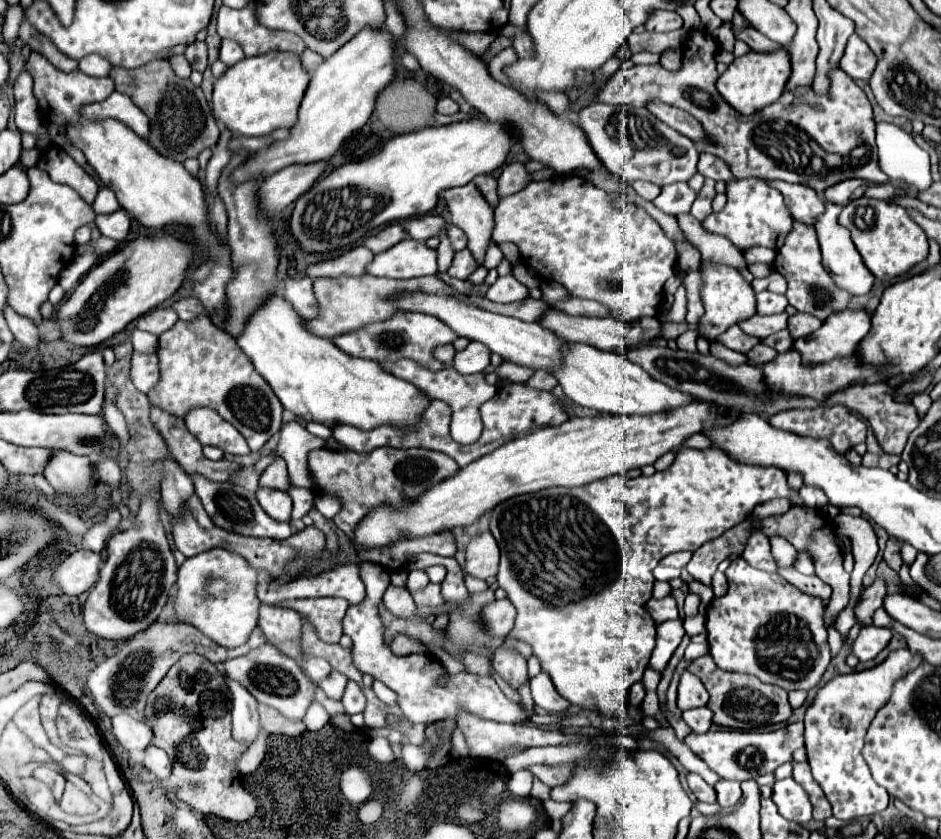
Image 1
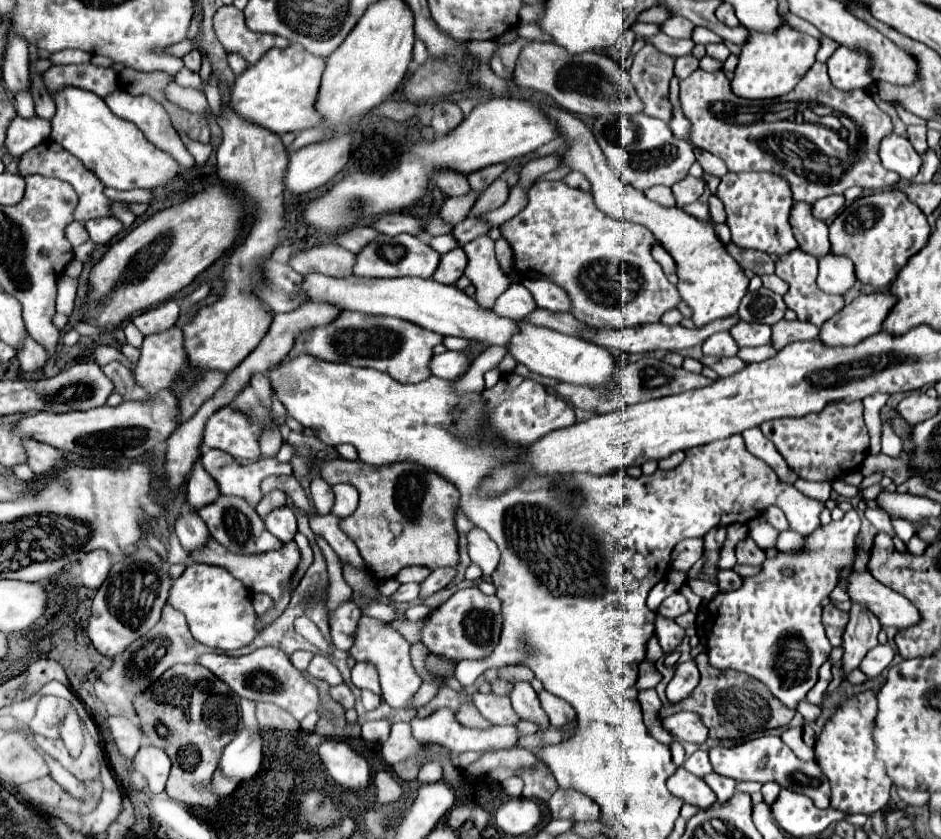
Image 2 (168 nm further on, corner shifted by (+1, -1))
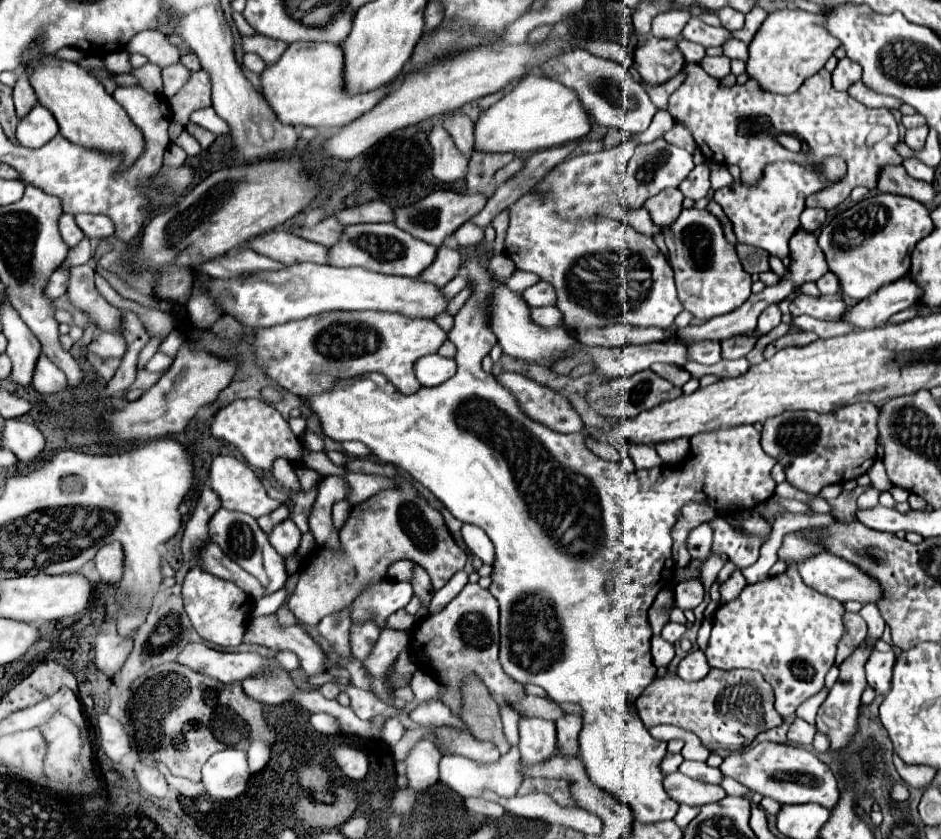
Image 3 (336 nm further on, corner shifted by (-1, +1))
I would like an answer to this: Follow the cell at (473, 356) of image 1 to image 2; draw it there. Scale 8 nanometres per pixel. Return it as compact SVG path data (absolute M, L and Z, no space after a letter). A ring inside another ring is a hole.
M446 351L430 359L430 373L440 379L458 379L468 371L470 363L460 351Z

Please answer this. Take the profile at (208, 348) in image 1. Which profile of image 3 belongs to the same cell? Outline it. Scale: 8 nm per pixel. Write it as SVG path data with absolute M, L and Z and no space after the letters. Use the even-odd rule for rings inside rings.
M276 459L272 473L274 473L274 477L276 477L286 489L296 491L296 489L300 487L300 483L298 483L298 479L296 479L296 475L294 475L294 469L292 469L292 465L290 465L286 459Z

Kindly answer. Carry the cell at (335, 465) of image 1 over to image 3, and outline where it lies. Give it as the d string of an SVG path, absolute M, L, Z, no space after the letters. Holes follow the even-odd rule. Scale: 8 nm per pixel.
M352 459L346 463L346 471L378 473L394 479L396 487L384 489L352 509L348 521L340 529L344 547L342 561L306 561L298 571L298 583L290 595L288 607L304 625L316 625L322 617L348 607L362 589L384 581L388 577L388 567L394 561L410 559L416 565L422 565L434 581L434 589L444 587L448 579L466 565L466 551L452 539L442 513L434 509L394 465L376 463L372 459Z

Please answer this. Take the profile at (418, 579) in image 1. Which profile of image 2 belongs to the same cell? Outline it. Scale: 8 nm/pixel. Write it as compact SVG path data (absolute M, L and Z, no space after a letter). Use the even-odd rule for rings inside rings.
M406 583L406 585L400 585L396 593L392 593L388 599L392 603L410 603L418 597L420 593L420 585L418 583Z

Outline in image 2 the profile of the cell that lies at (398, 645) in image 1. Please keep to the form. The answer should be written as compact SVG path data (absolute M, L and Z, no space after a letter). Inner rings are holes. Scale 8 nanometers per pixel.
M428 655L428 669L434 675L454 675L454 667L456 663L450 663L438 655Z

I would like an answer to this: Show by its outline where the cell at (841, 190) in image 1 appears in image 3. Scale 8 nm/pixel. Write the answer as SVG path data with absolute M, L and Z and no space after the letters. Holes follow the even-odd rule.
M806 207L806 209L802 211L802 215L800 215L800 225L802 225L804 229L816 231L816 229L820 229L820 227L824 225L826 213L828 213L828 211L822 209L822 207Z

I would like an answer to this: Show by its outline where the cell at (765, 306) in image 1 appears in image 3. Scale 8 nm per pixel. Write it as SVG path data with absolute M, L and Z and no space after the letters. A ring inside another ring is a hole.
M776 303L768 305L768 307L760 313L760 317L758 317L758 333L764 335L764 333L768 333L770 329L778 327L778 325L780 325L780 317L782 317L780 307L778 307Z

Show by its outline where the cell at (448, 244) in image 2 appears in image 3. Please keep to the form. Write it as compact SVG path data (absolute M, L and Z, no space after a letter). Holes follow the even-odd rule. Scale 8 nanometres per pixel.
M470 221L466 225L462 225L456 233L454 239L458 243L458 247L474 247L484 239L484 231L476 229L476 225L472 225Z

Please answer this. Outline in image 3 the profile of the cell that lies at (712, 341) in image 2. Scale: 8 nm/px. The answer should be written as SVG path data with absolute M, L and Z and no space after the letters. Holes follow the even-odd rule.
M698 341L698 345L688 347L688 355L696 363L712 365L722 359L722 347L718 341Z

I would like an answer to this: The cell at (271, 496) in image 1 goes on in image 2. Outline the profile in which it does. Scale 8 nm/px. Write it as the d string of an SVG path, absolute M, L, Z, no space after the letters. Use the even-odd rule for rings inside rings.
M280 507L278 511L272 511L264 519L264 523L266 523L266 529L274 537L278 537L282 543L292 541L296 535L296 517L294 517L292 509L288 509L288 507Z

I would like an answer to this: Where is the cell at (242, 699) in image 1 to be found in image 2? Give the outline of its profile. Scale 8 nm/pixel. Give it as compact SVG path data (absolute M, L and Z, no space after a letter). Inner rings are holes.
M244 725L236 731L236 737L224 747L218 769L224 777L244 783L256 775L262 761L262 739L254 737Z

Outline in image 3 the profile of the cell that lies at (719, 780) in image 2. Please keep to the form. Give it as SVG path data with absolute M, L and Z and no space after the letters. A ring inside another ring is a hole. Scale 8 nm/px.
M682 761L682 765L678 767L684 775L692 777L692 779L698 779L698 781L704 781L704 783L716 783L720 785L724 775L718 767L710 767L706 763L700 763L700 761Z

